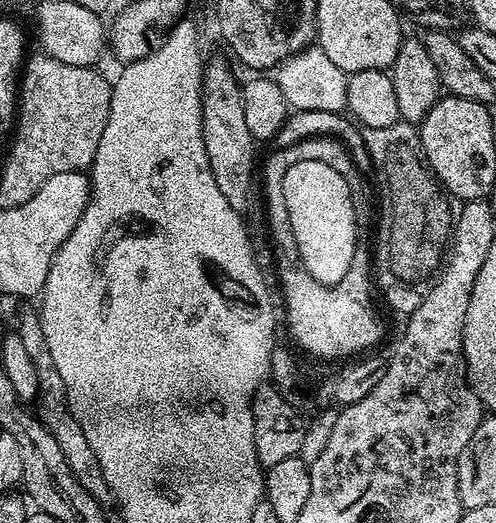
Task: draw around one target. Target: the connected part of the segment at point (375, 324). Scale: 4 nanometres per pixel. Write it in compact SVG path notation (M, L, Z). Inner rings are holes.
M365 245L358 246L343 281L327 284L315 281L315 277L285 279L284 285L279 287L279 294L285 298L283 319L289 322L289 331L298 343L296 346L321 361L356 356L375 346L381 339L381 319L373 308L369 281L371 285L371 251Z

